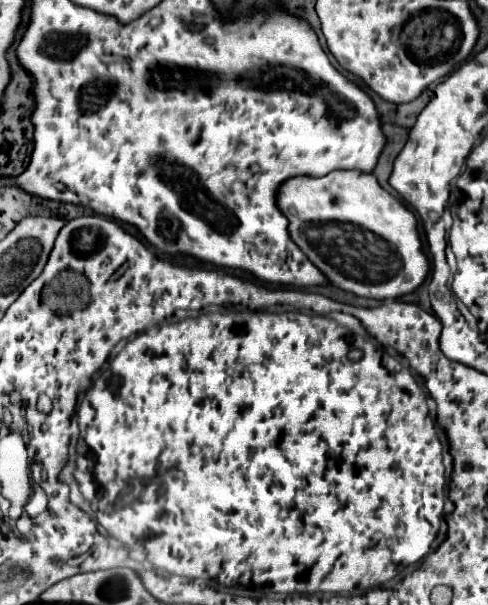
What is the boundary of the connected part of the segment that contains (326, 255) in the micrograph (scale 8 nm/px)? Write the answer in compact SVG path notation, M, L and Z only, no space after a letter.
M333 170L327 176L295 176L279 186L279 210L289 220L289 236L301 252L341 290L363 298L399 298L423 284L429 272L429 260L421 250L417 218L395 196L383 190L373 174L359 170Z

